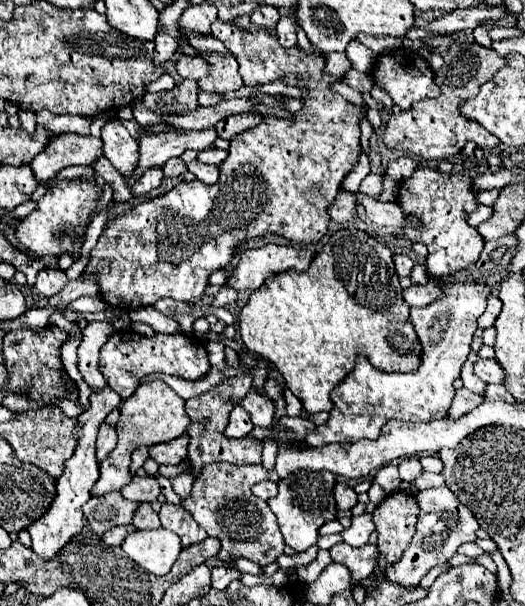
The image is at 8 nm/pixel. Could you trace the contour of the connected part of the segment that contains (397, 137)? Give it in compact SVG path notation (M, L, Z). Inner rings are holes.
M454 41L444 57L444 65L436 73L436 83L440 87L438 99L424 99L412 103L410 111L400 111L390 117L384 143L390 149L400 149L422 159L448 159L456 155L468 141L474 141L482 149L494 149L500 141L490 135L480 123L474 123L460 113L460 105L478 93L478 87L494 77L498 69L506 65L506 57L498 55L492 47L480 47L476 41Z

